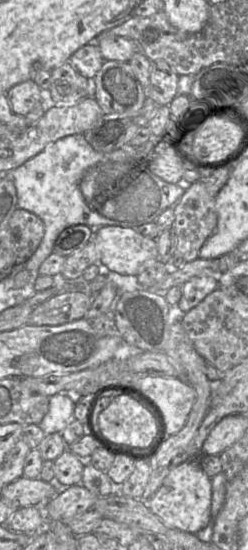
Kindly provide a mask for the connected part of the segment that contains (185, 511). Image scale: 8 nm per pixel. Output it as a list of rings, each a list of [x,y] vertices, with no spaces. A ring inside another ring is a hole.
[[[197,460],[183,462],[173,468],[163,480],[159,489],[147,501],[150,511],[166,526],[196,534],[210,520],[212,500],[211,478],[209,478]]]

